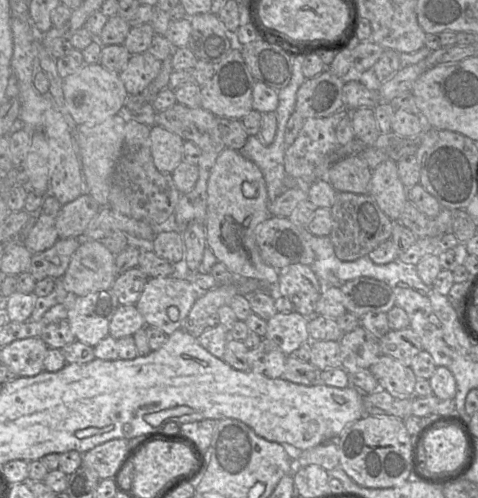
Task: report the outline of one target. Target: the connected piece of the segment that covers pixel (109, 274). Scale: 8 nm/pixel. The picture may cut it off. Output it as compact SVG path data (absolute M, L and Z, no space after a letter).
M82 238L62 277L66 291L78 297L111 289L118 275L115 256L101 240Z

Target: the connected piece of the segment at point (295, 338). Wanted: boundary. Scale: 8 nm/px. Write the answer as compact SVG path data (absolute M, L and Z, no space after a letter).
M291 311L276 313L267 321L265 338L273 342L286 355L290 355L303 343L310 340L308 333L309 318Z

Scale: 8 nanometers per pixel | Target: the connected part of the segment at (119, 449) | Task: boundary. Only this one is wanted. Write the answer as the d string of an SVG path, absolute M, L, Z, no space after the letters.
M109 440L82 454L82 465L93 471L100 480L112 480L129 449L129 440Z

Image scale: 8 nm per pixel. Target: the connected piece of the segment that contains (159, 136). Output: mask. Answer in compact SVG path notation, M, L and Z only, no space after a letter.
M153 125L150 132L151 155L155 167L163 173L172 173L182 162L184 140L160 125Z

